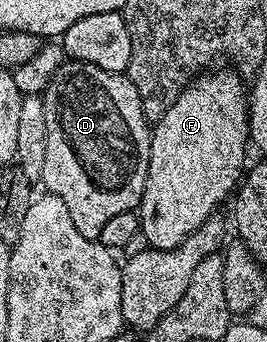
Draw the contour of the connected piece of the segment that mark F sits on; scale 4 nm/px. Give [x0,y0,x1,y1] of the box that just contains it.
[139,69,249,250]

